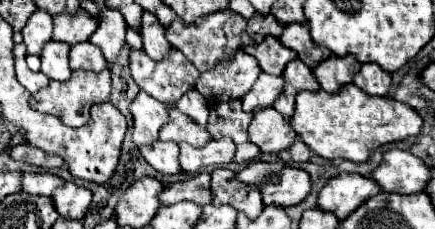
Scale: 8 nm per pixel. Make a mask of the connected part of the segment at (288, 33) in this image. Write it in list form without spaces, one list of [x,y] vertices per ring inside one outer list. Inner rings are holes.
[[[288,24],[280,36],[280,42],[286,48],[292,48],[300,54],[300,60],[304,60],[310,66],[316,66],[316,60],[310,56],[310,50],[316,48],[316,44],[310,40],[310,30],[304,24]]]

